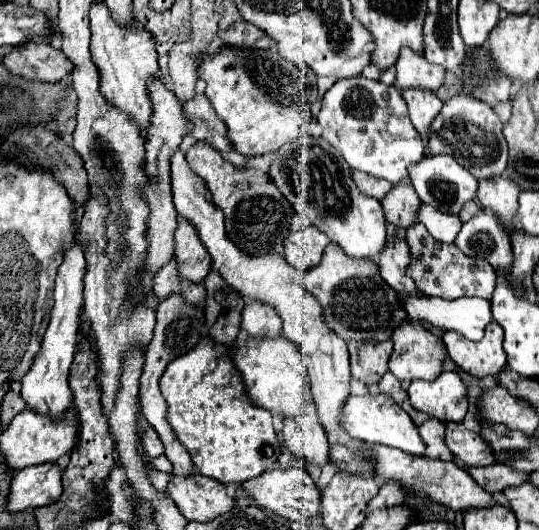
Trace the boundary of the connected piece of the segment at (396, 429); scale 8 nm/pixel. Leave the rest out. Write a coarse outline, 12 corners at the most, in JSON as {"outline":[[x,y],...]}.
{"outline":[[384,394],[354,396],[340,424],[352,438],[424,456],[410,416]]}

